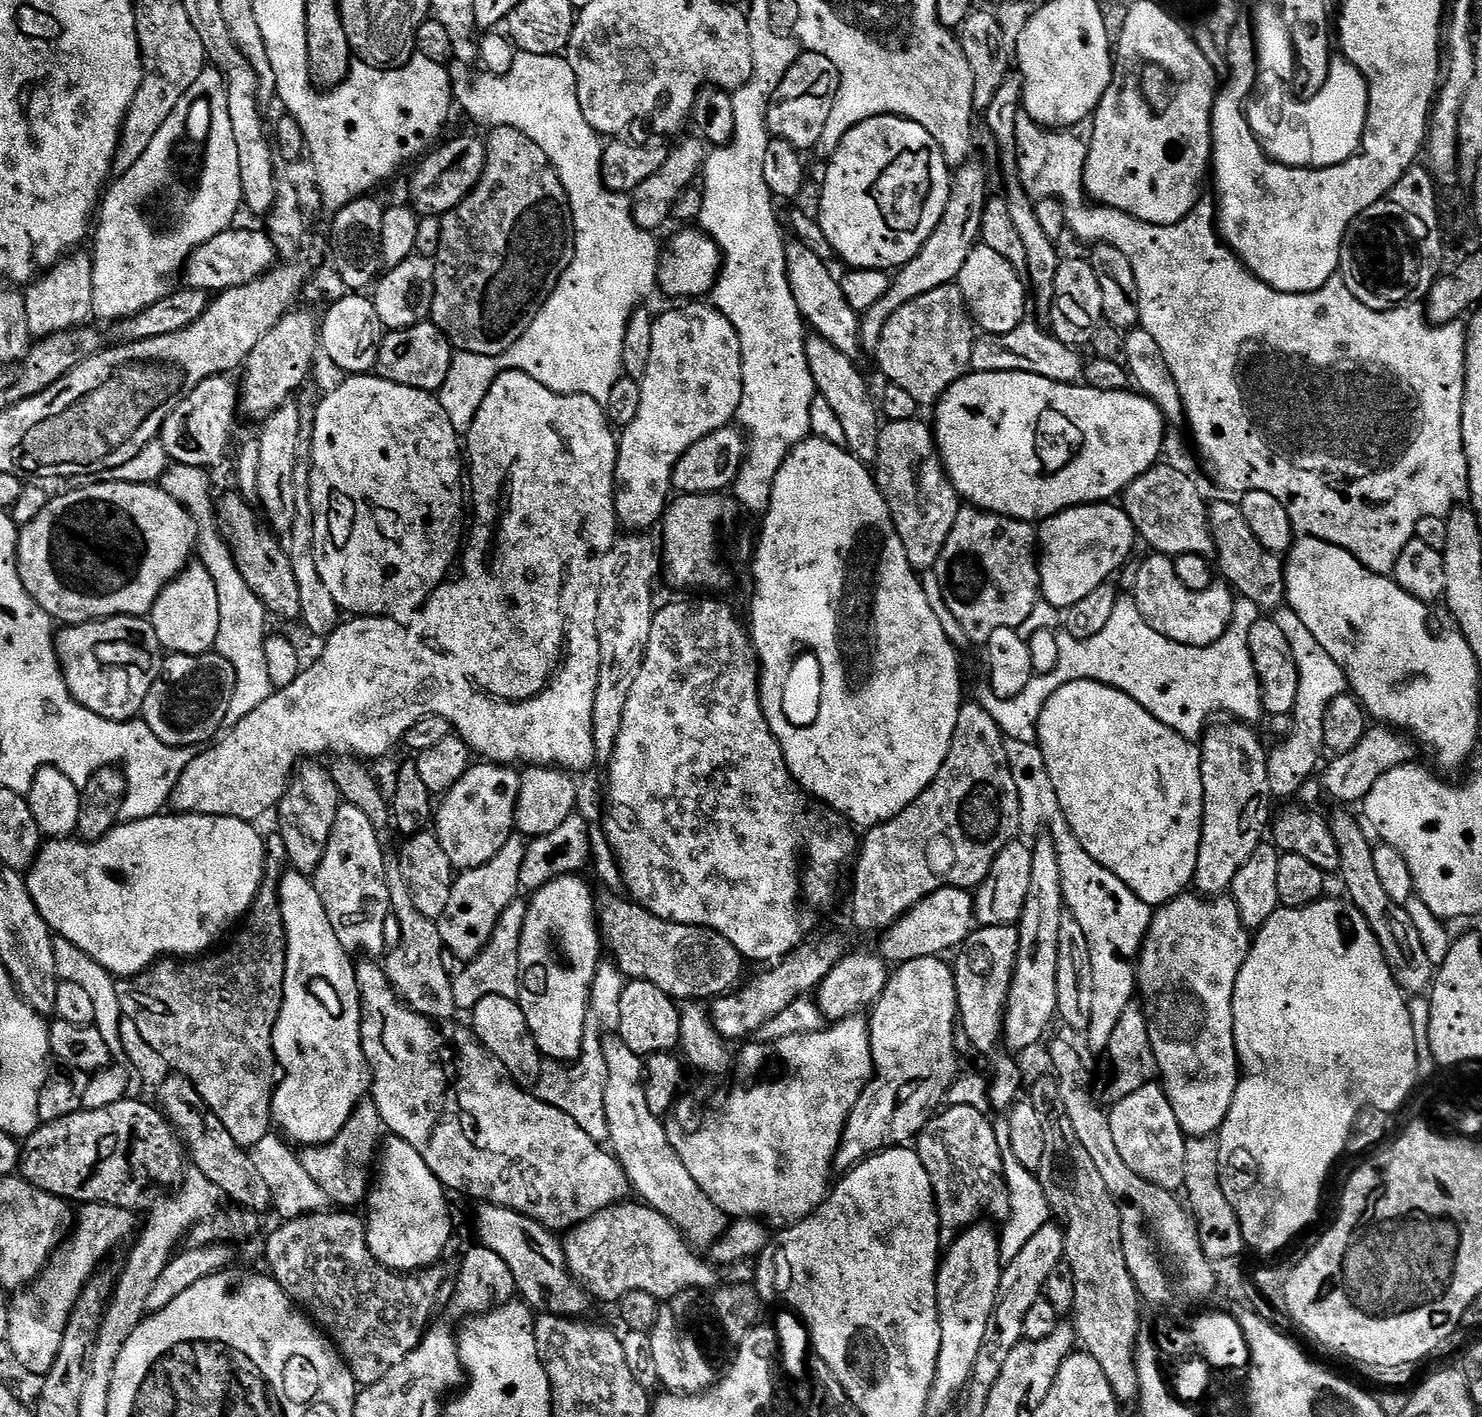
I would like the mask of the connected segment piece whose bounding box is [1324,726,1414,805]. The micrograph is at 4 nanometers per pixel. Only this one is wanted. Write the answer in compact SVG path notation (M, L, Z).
M1392 726L1372 727L1365 731L1362 742L1358 742L1358 746L1354 746L1354 750L1332 758L1328 769L1324 772L1324 792L1330 799L1337 800L1340 804L1359 805L1364 796L1370 794L1374 782L1378 782L1378 778L1382 778L1382 774L1407 764L1413 759L1414 744L1407 735L1401 734Z

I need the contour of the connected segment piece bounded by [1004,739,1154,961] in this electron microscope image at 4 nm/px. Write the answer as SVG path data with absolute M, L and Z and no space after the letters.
M1005 739L1004 753L1010 774L1014 774L1014 786L1018 786L1020 799L1020 827L1025 833L1036 832L1043 824L1048 824L1052 845L1056 847L1058 870L1060 871L1061 892L1064 895L1065 909L1082 926L1082 934L1086 934L1088 952L1094 958L1100 958L1108 952L1108 939L1116 943L1116 956L1120 960L1135 961L1144 944L1144 935L1154 915L1153 909L1122 878L1110 874L1078 842L1078 838L1068 829L1064 811L1054 790L1054 782L1050 782L1050 774L1046 770L1046 758L1042 758L1039 743L1018 742Z

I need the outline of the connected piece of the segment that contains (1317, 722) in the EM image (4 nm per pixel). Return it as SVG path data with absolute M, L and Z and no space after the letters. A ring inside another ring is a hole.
M1280 610L1275 613L1274 619L1282 630L1286 642L1290 642L1290 654L1294 654L1294 662L1298 666L1298 698L1294 702L1294 710L1290 717L1292 729L1288 737L1268 753L1268 781L1270 794L1273 798L1279 796L1293 796L1299 793L1300 787L1313 779L1316 763L1320 760L1320 752L1324 747L1324 718L1330 702L1334 698L1345 695L1349 691L1348 680L1344 672L1332 658L1318 646L1318 642L1302 626L1302 622L1291 610Z

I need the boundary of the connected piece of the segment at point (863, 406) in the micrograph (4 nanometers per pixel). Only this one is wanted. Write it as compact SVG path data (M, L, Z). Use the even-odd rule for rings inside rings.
M809 335L804 341L804 349L819 399L824 399L829 410L836 415L847 450L864 463L875 463L882 417L874 403L873 393L872 396L868 393L868 384L864 381L863 374L852 365L853 361L849 357L831 348L821 336Z

